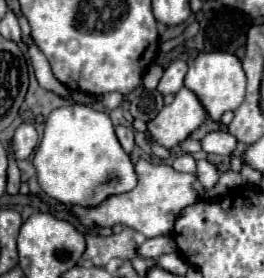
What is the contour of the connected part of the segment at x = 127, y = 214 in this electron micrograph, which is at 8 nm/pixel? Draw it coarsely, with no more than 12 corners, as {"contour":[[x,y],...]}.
{"contour":[[136,163],[138,185],[94,209],[72,207],[84,227],[126,225],[170,235],[198,203],[198,175]]}

